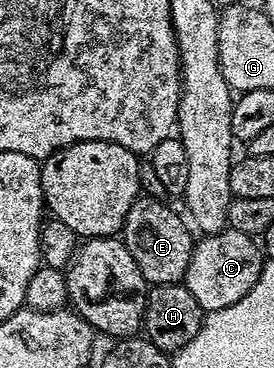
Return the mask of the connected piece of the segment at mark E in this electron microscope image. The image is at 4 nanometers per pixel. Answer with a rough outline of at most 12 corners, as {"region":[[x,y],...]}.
{"region":[[140,195],[123,244],[151,286],[189,270],[192,229],[170,203]]}

